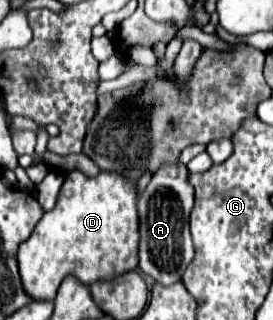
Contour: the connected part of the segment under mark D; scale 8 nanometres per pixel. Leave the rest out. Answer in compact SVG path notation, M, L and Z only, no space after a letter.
M72 170L60 190L56 206L46 212L18 250L24 290L34 300L54 300L64 276L74 274L84 284L112 280L138 266L138 188L114 172L86 176Z

